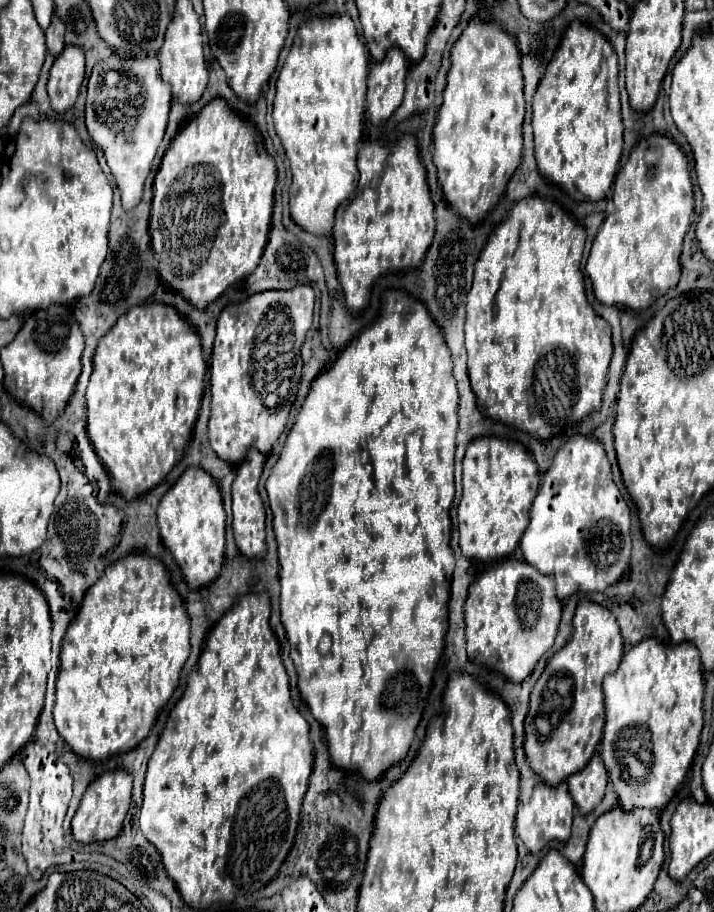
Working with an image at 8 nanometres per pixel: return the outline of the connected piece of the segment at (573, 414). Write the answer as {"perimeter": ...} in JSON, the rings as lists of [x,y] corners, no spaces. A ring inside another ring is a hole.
{"perimeter":[[[538,196],[520,200],[508,218],[490,234],[474,270],[474,284],[466,304],[466,348],[470,382],[476,404],[492,420],[528,432],[540,442],[560,436],[562,430],[600,410],[612,358],[610,324],[590,308],[584,292],[580,260],[586,230],[556,202]]]}

